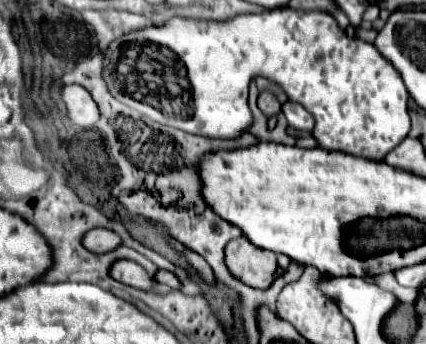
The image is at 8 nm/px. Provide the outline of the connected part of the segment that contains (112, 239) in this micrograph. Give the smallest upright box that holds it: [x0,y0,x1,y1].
[82,228,120,252]

